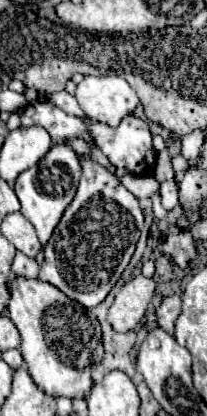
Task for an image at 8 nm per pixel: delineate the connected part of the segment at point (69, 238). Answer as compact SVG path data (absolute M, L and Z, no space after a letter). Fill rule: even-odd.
M80 157L82 179L74 201L64 211L54 235L44 247L46 259L40 267L40 281L48 281L84 307L100 305L134 253L140 237L138 225L144 215L138 199L100 163Z

